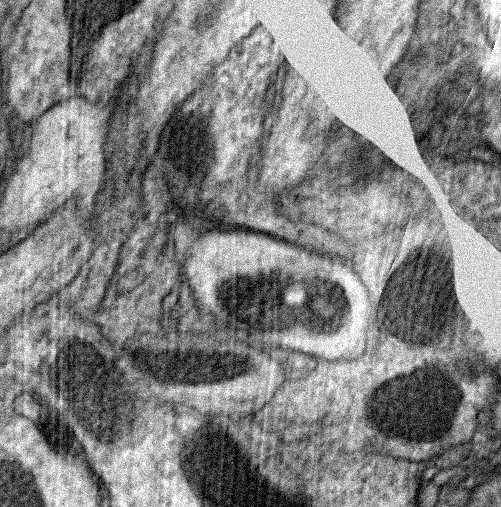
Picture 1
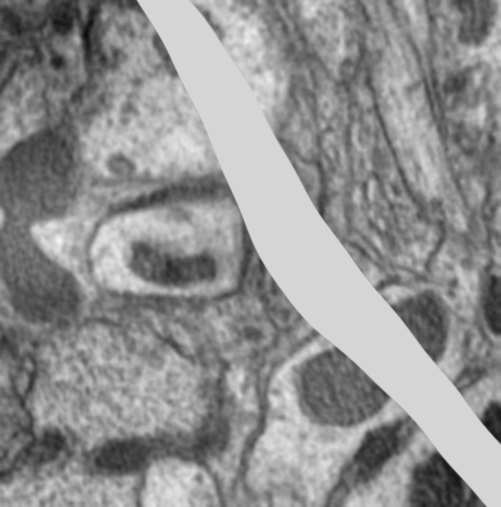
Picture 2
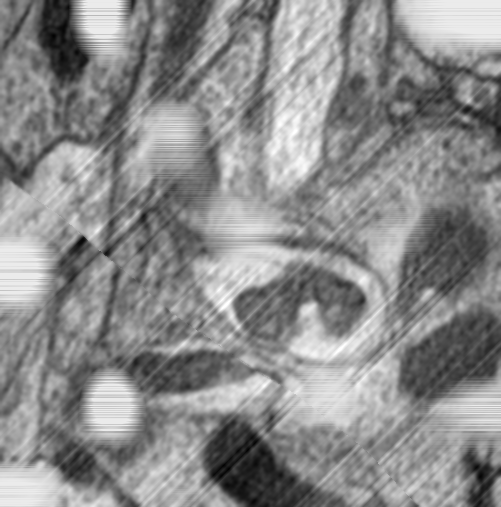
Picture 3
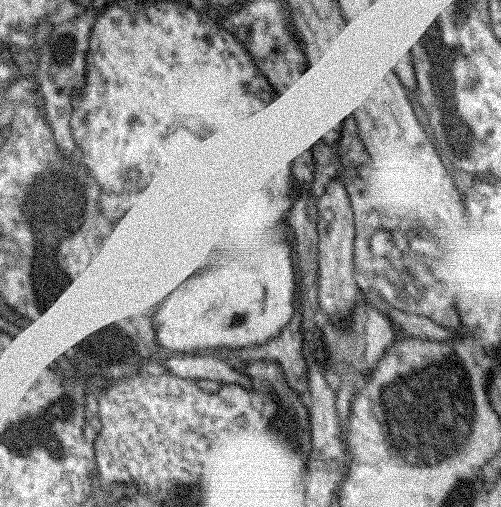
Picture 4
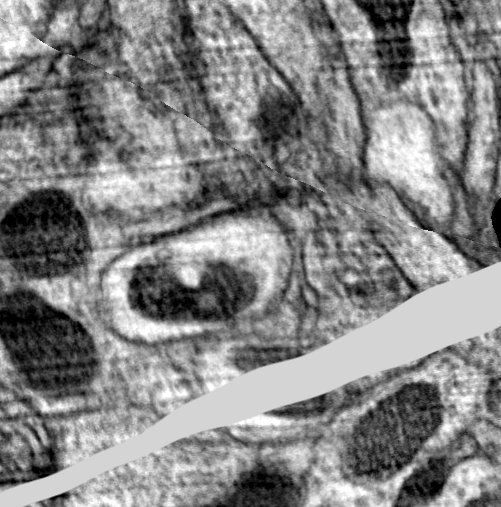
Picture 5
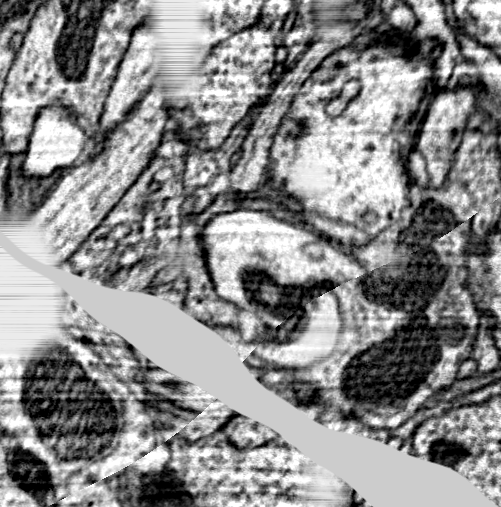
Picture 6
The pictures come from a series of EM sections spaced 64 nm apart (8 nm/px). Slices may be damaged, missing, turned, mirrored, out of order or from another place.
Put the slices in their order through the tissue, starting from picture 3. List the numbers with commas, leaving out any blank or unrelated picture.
3, 1, 5, 6, 2, 4

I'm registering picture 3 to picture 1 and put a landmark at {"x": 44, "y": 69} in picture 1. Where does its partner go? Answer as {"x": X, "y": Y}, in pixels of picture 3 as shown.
{"x": 32, "y": 117}

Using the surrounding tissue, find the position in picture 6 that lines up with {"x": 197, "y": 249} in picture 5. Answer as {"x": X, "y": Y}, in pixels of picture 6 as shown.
{"x": 285, "y": 240}

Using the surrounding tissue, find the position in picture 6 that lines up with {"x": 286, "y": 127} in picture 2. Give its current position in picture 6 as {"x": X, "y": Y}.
{"x": 253, "y": 186}

